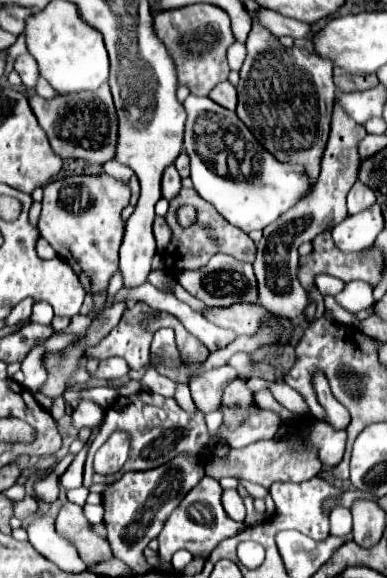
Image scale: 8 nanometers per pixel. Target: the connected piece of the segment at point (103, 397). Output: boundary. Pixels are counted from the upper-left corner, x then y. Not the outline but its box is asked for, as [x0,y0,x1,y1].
[63,387,117,409]

